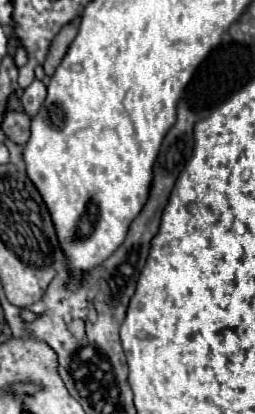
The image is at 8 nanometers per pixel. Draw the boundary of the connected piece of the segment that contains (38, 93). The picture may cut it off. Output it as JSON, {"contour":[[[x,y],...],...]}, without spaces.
{"contour":[[[33,80],[31,86],[25,88],[25,92],[21,96],[21,102],[23,102],[23,108],[27,110],[29,116],[35,116],[35,112],[43,104],[45,96],[47,96],[47,90],[45,90],[45,84],[41,80]]]}

